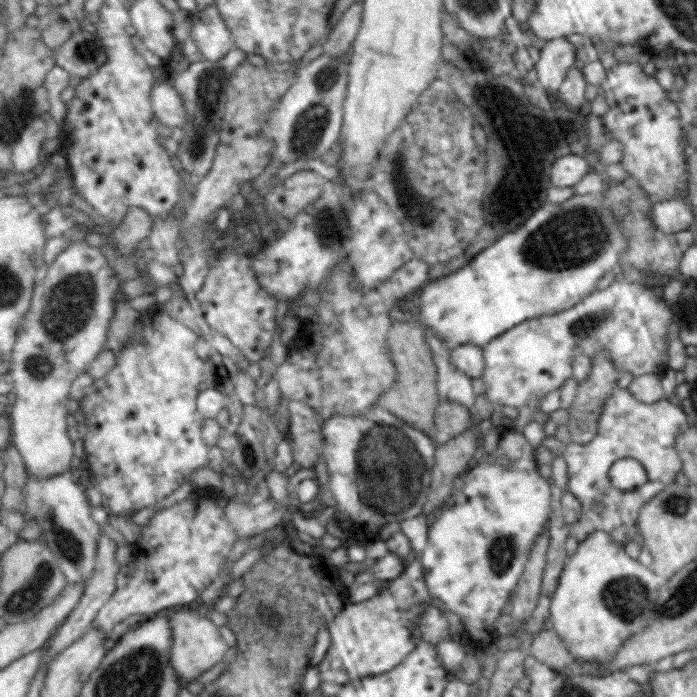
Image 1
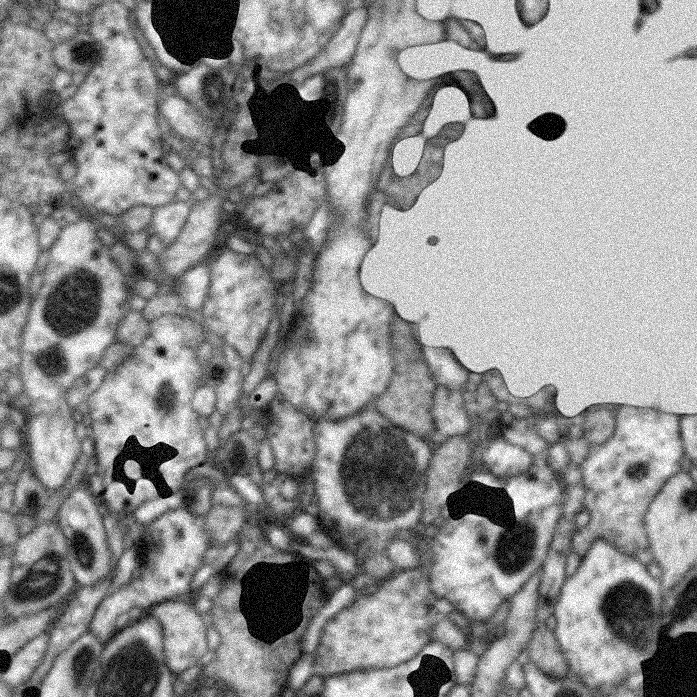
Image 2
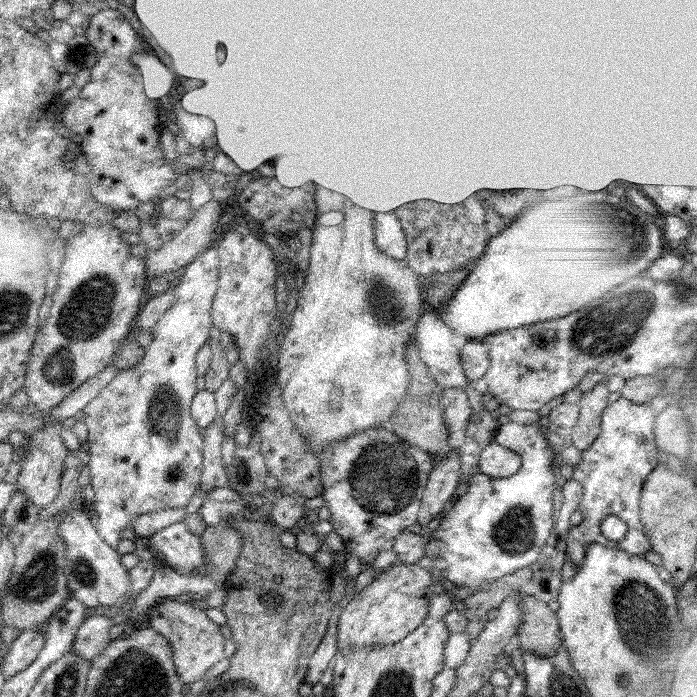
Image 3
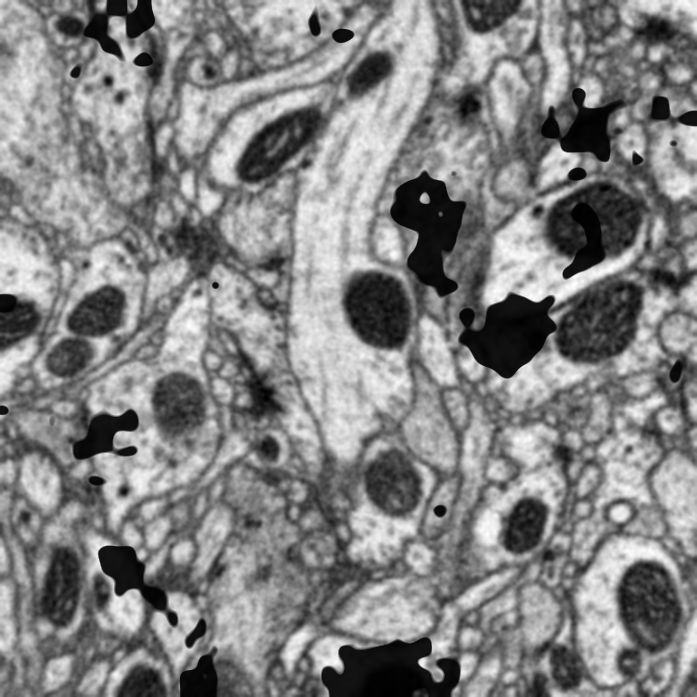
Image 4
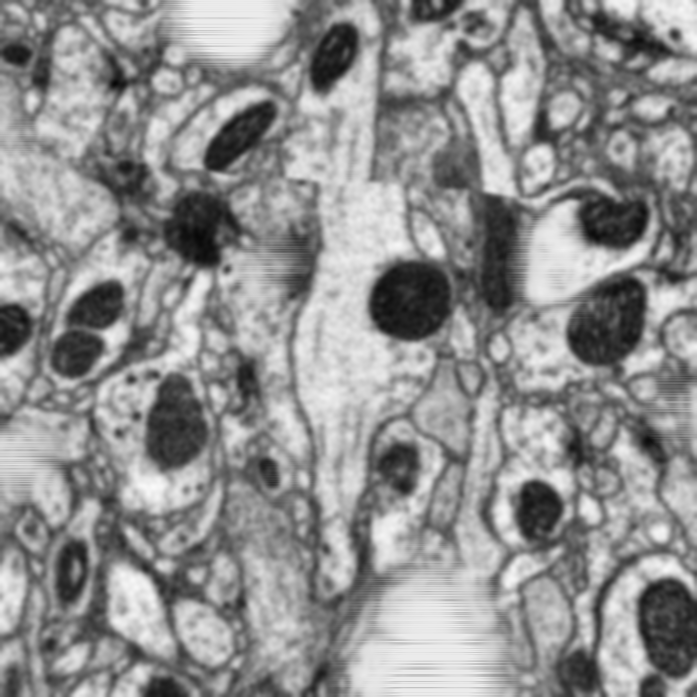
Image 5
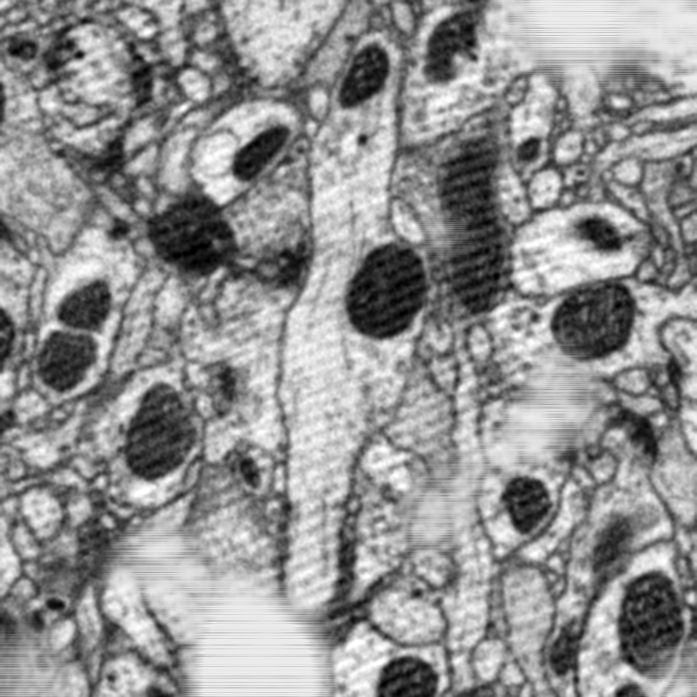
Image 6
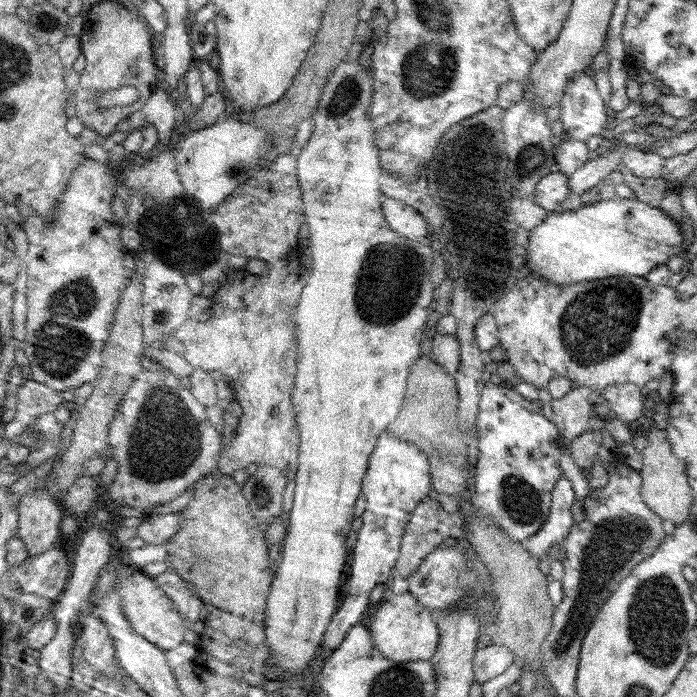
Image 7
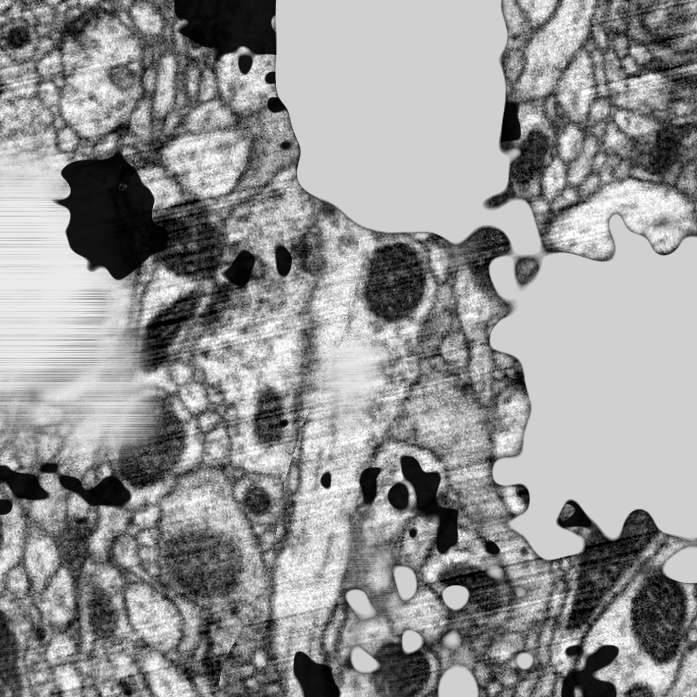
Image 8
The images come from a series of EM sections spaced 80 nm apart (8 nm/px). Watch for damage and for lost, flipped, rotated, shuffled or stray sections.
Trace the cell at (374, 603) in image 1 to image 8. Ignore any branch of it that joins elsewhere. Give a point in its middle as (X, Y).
(417, 613)

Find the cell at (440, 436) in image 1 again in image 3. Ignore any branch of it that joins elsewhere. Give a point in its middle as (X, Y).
(458, 407)

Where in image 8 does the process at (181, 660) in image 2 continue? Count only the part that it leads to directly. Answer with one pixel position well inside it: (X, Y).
(159, 619)

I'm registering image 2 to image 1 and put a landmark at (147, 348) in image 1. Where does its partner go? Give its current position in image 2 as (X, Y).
(148, 345)

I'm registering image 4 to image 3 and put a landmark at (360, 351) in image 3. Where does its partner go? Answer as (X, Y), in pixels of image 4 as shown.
(362, 357)

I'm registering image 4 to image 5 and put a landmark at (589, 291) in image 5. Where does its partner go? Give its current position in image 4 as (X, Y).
(578, 293)

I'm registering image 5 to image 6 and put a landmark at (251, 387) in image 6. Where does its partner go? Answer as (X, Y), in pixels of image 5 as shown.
(266, 381)

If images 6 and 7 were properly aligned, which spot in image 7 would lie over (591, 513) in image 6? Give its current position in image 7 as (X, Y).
(584, 523)

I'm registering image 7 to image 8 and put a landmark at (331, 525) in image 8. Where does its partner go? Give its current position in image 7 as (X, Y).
(326, 547)

